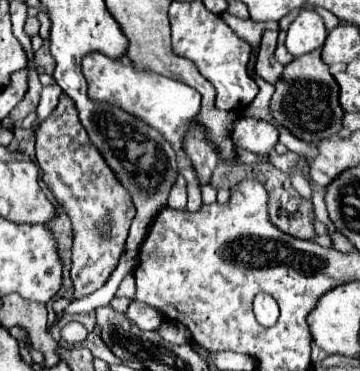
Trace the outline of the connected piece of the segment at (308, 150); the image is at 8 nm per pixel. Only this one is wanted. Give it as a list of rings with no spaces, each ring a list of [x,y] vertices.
[[[276,126],[279,131],[279,142],[283,143],[290,151],[293,151],[308,160],[314,159],[318,154],[317,145],[304,142],[292,135],[283,126]]]

